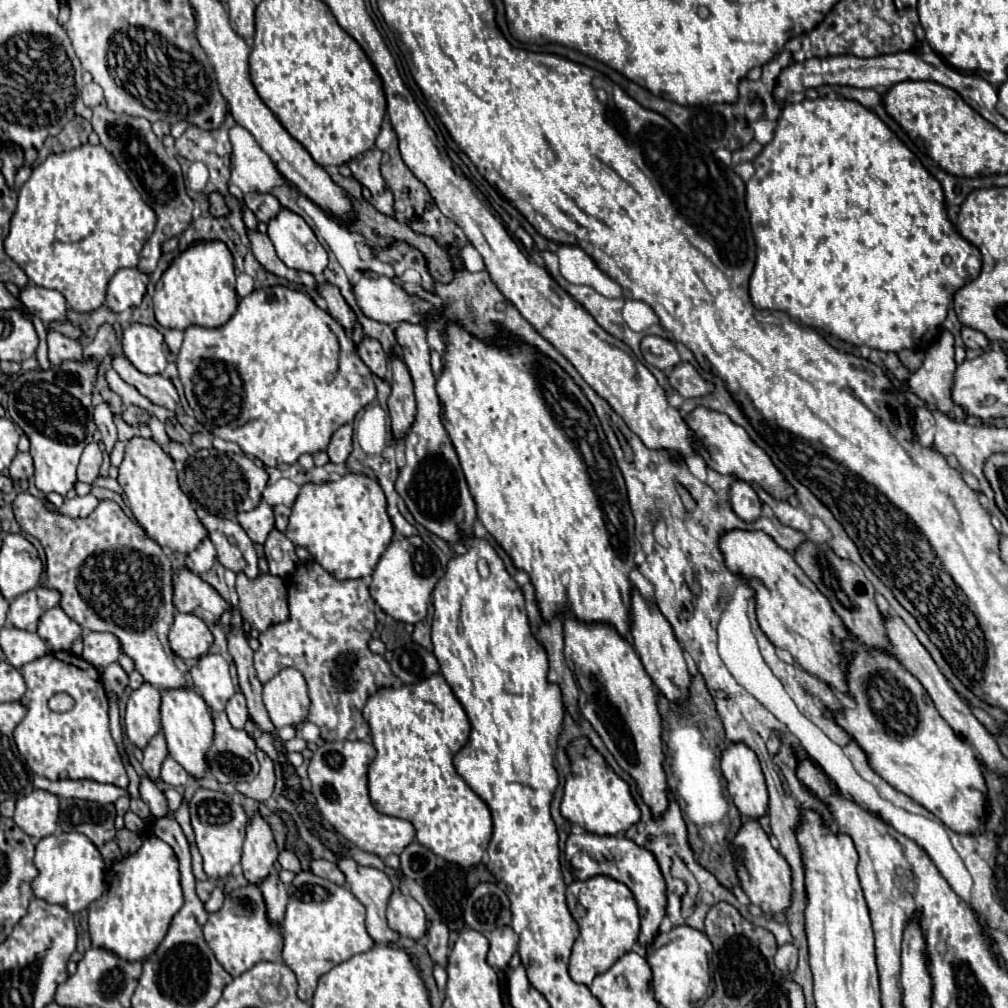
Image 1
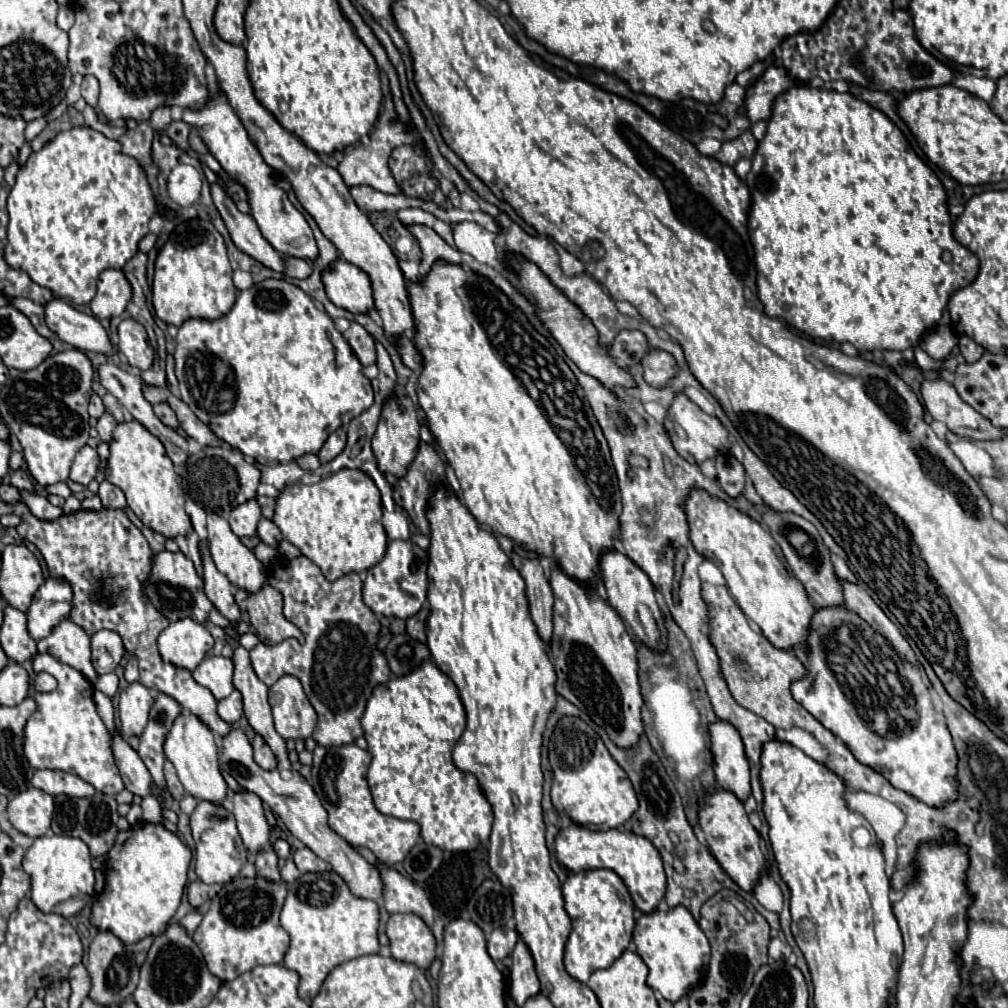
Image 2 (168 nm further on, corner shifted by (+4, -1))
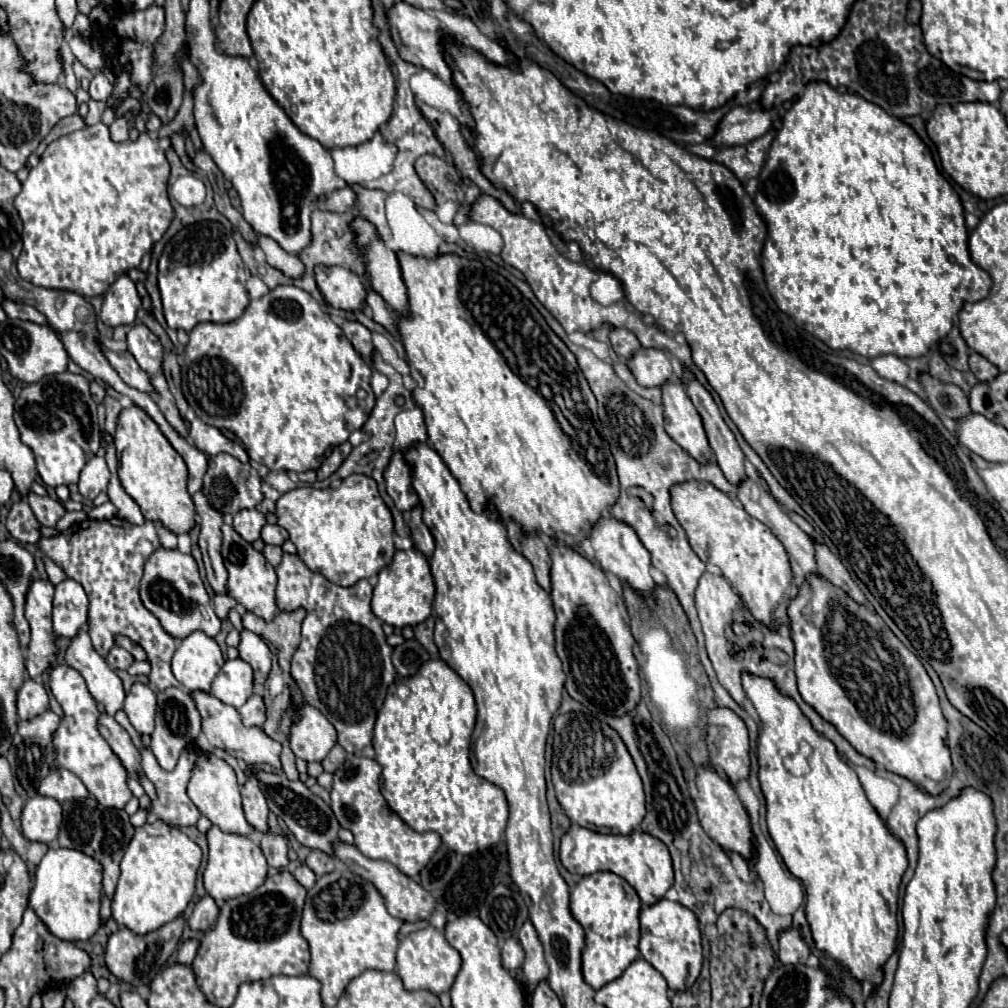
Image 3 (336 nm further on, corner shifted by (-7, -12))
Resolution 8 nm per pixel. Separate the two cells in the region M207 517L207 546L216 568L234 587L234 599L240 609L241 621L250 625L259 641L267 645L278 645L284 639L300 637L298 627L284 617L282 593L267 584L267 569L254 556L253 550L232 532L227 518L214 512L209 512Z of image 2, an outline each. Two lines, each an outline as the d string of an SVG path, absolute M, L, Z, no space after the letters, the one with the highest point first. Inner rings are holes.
M209 512L207 517L207 546L218 571L228 578L234 589L242 589L248 593L260 591L264 585L267 585L267 569L254 556L253 550L246 547L241 538L232 532L227 518L214 512Z
M270 584L256 593L234 589L234 599L240 609L241 621L250 625L259 641L278 645L284 639L300 637L296 625L283 614L283 595Z

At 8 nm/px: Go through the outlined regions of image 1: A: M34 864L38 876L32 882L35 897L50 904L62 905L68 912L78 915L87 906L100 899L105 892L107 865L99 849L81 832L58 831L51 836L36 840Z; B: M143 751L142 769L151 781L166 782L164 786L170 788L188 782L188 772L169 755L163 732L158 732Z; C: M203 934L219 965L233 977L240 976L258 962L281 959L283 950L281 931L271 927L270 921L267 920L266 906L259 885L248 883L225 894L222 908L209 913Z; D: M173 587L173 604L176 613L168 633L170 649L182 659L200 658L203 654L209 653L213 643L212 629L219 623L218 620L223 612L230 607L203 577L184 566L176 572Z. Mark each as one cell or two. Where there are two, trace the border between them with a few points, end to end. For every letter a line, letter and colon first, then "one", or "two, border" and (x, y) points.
A: one
B: two, border (169, 755), (161, 763), (160, 781)
C: one
D: two, border (176, 612), (179, 610), (195, 613), (211, 630)

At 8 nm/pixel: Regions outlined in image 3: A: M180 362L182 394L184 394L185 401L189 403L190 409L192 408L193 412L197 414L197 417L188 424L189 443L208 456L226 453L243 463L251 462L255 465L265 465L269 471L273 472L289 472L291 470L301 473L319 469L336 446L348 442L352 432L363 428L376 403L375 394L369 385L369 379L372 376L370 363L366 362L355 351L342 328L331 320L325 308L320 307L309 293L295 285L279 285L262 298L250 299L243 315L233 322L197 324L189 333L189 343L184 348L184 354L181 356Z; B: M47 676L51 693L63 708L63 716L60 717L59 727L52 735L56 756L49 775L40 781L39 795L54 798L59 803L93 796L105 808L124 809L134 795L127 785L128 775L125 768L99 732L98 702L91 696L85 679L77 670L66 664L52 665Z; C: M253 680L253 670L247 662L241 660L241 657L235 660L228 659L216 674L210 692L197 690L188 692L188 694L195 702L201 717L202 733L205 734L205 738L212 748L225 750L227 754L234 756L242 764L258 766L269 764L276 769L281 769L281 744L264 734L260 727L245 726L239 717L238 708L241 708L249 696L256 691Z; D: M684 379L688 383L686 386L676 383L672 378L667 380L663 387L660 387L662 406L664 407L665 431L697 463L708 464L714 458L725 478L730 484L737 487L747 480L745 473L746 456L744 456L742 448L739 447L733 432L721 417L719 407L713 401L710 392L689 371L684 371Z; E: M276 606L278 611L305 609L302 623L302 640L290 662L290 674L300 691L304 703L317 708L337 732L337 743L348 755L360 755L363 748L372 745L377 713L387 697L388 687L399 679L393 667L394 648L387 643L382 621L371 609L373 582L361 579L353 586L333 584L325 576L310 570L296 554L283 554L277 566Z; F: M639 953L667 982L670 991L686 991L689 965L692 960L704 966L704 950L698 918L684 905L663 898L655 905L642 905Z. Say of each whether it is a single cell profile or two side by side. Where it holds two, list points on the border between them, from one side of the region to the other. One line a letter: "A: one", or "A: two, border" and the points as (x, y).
A: two, border (197, 417), (206, 423), (214, 425), (226, 436), (237, 441), (251, 461)
B: two, border (50, 771), (58, 767), (68, 769), (84, 785), (90, 795)
C: two, border (209, 692), (224, 703), (232, 705), (237, 709)
D: two, border (685, 386), (685, 392), (702, 419), (713, 457)
E: one
F: one

